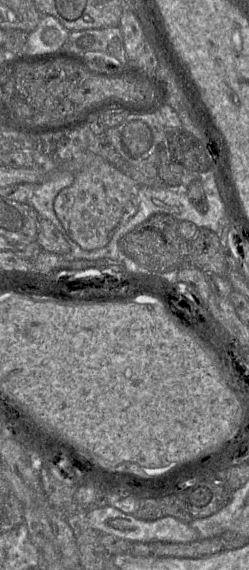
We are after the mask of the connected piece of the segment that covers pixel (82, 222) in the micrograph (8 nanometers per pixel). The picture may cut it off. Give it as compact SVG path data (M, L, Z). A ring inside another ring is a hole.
M108 161L75 174L71 186L59 192L54 211L70 238L84 250L105 247L113 233L138 211L140 186Z

